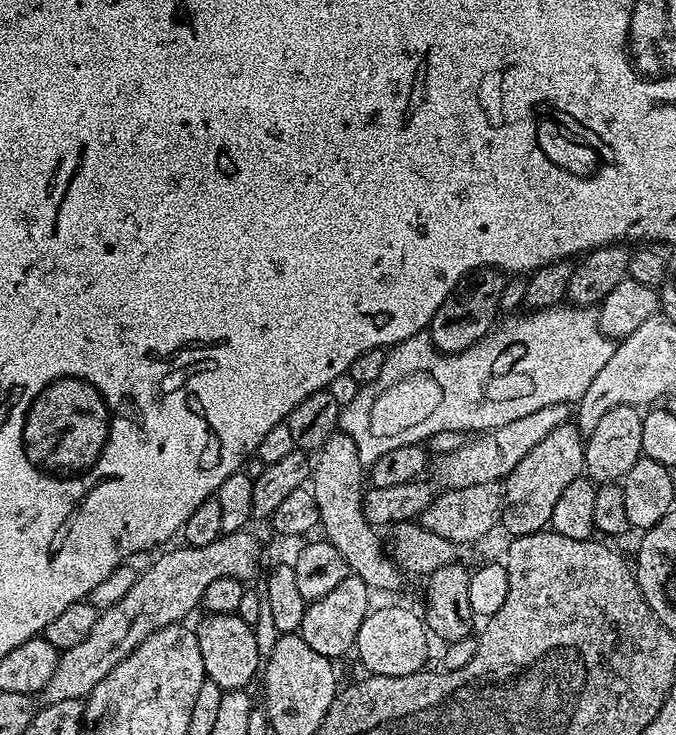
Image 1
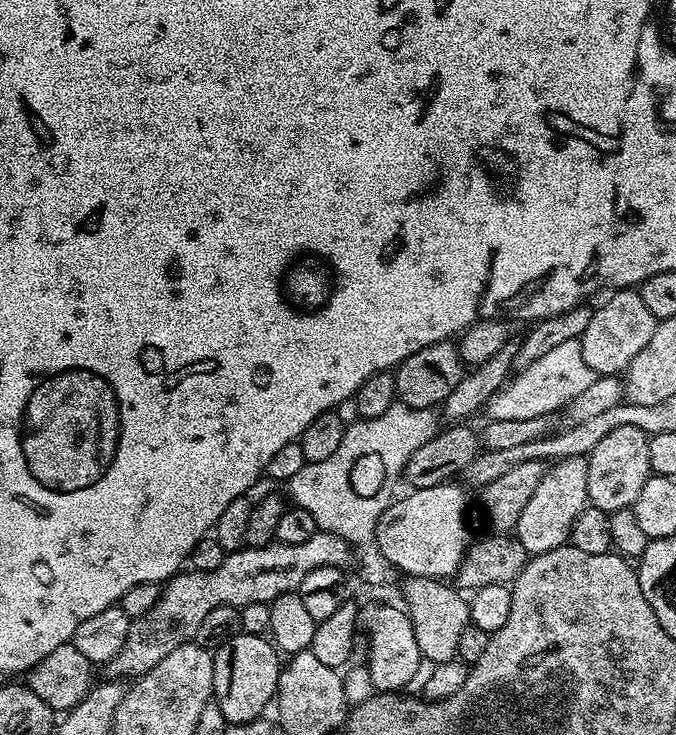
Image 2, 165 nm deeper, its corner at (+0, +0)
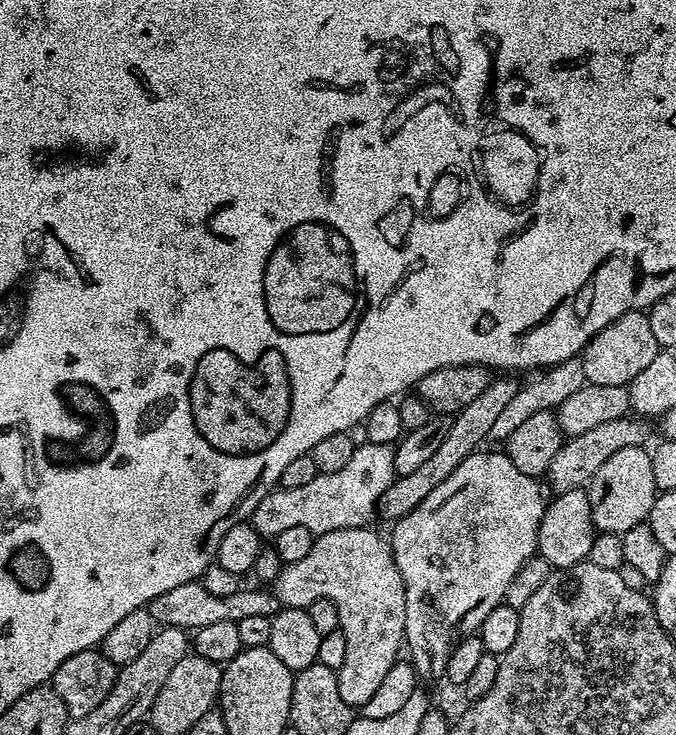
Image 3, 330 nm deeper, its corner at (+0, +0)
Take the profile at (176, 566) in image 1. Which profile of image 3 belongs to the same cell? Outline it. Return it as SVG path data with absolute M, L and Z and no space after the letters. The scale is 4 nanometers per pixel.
M339 528L319 533L306 558L283 565L270 584L285 608L309 608L318 598L330 598L338 606L338 631L346 638L346 662L336 673L338 694L354 710L360 710L377 693L390 668L401 659L406 644L402 574L394 562L391 543L370 529Z

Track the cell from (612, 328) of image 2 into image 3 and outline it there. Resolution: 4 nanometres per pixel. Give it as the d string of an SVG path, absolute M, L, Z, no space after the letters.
M630 311L604 327L590 340L581 352L583 374L592 385L627 386L642 370L646 370L660 351L657 338L651 333L649 318L645 311Z

